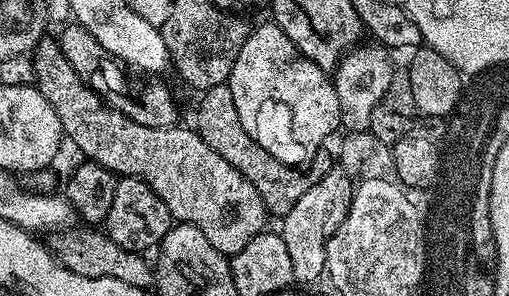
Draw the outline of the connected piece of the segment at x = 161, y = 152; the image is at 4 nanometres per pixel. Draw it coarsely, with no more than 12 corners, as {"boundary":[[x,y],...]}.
{"boundary":[[60,43],[35,86],[84,159],[159,194],[230,258],[266,231],[259,190],[196,130],[127,118]]}

